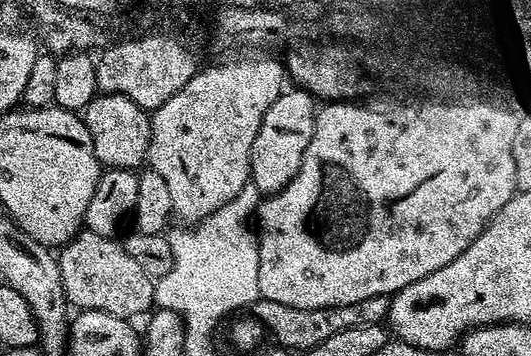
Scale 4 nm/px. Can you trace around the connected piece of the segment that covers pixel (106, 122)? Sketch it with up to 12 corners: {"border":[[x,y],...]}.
{"border":[[123,95],[85,109],[103,168],[147,162],[150,115]]}

